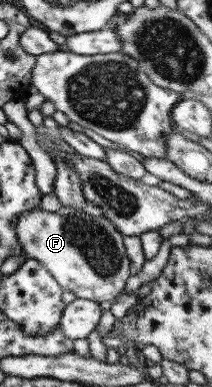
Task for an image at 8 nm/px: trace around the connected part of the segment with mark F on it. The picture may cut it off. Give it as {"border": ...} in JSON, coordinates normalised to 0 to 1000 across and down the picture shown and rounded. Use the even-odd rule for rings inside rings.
{"border":[[[292,532],[264,548],[142,543],[75,574],[75,612],[113,661],[179,672],[302,752],[443,780],[528,778],[571,760],[623,703],[580,605],[509,563],[425,558],[368,537]]]}

